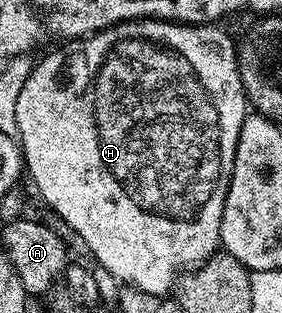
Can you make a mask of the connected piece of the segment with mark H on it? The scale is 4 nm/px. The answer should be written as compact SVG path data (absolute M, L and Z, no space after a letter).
M129 19L126 23L116 23L114 27L108 27L102 31L97 31L93 35L87 35L83 39L74 39L68 44L66 51L53 51L46 59L38 58L36 60L33 72L27 77L26 84L20 90L19 101L16 102L16 120L18 122L17 139L21 144L21 154L23 156L24 166L27 168L27 175L33 178L35 186L41 190L41 195L45 198L45 203L54 211L56 218L67 224L75 233L85 240L85 250L91 256L94 255L95 263L107 269L107 272L114 275L121 285L137 287L143 293L151 293L152 295L168 296L174 290L175 284L182 273L188 272L190 269L196 269L202 263L206 263L212 255L218 254L221 247L221 218L223 217L223 205L227 197L227 189L231 181L231 173L233 172L233 162L235 161L235 149L239 141L239 129L243 125L247 114L247 100L245 98L245 90L241 84L239 77L239 69L237 68L237 47L235 39L228 35L221 28L221 25L211 23L172 23L170 19Z

